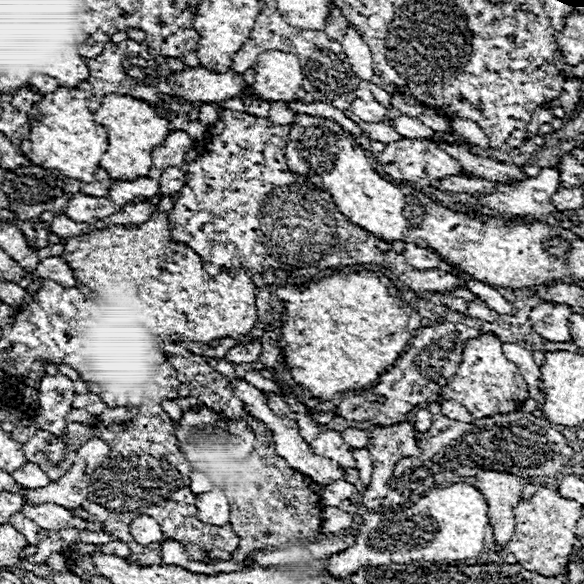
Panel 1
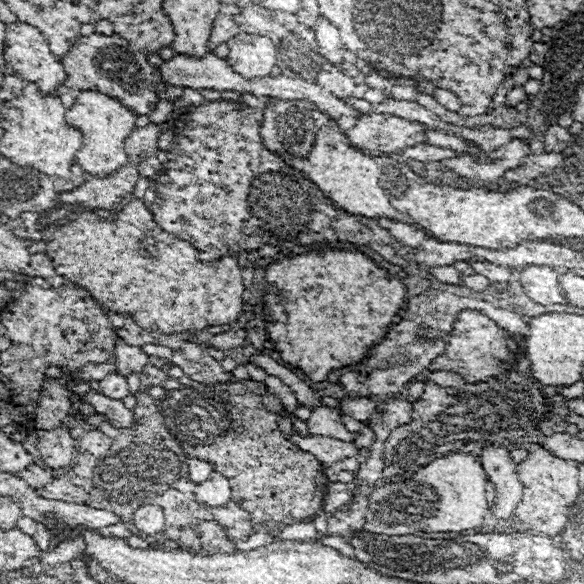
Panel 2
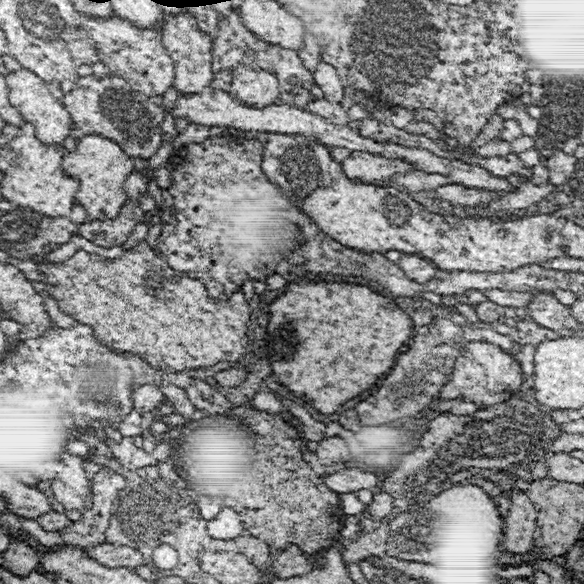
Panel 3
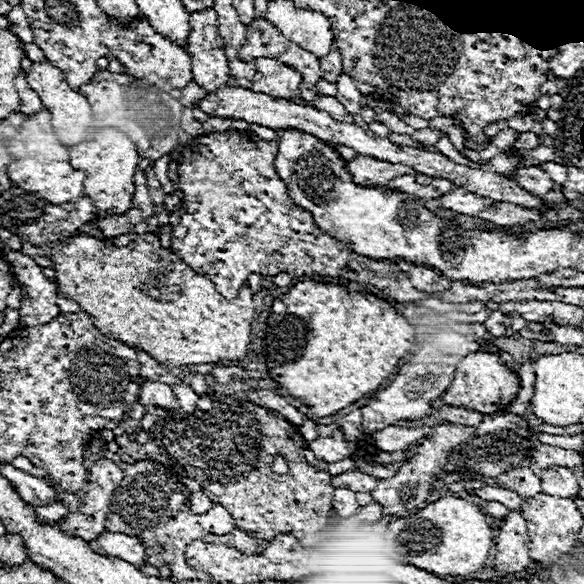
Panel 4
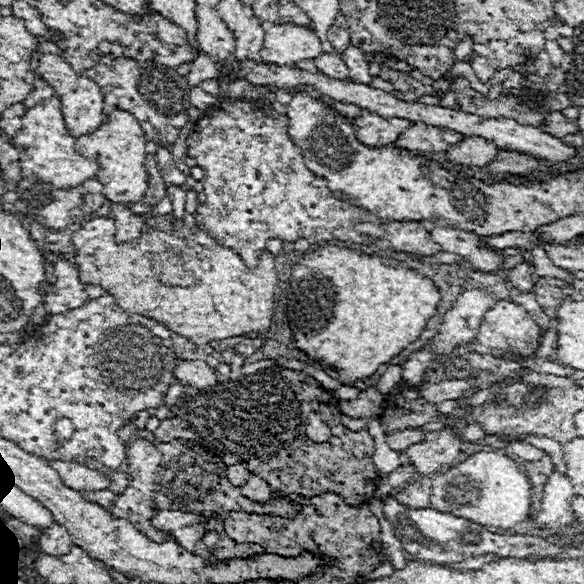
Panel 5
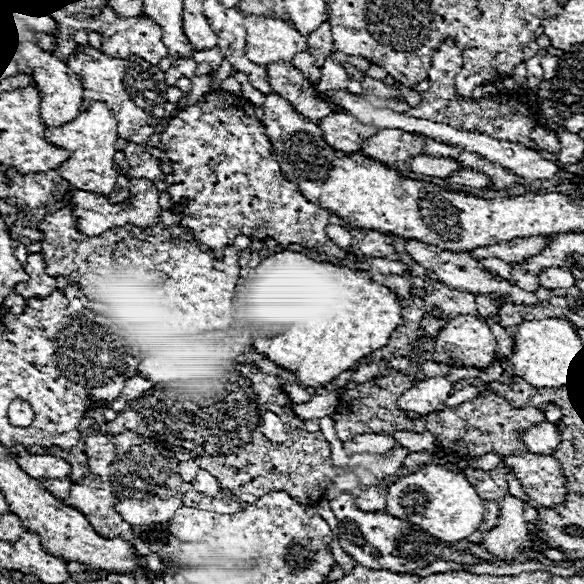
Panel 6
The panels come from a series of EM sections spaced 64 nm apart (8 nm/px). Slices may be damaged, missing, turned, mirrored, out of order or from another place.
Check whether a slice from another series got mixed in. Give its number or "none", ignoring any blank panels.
none

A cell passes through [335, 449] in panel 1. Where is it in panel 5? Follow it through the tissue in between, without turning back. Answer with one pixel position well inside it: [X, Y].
[370, 405]

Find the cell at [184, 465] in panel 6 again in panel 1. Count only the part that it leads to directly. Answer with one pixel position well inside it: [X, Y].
[201, 484]

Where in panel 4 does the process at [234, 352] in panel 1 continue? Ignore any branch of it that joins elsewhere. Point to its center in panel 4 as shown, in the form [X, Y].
[222, 375]

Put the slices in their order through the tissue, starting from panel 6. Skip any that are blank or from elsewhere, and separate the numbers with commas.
6, 5, 4, 3, 2, 1

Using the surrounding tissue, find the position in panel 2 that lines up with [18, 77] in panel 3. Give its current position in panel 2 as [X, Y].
[20, 34]

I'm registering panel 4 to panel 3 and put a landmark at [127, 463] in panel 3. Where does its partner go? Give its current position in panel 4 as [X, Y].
[123, 454]

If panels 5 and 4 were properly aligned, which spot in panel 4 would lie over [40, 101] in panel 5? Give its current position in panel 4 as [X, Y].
[32, 113]

